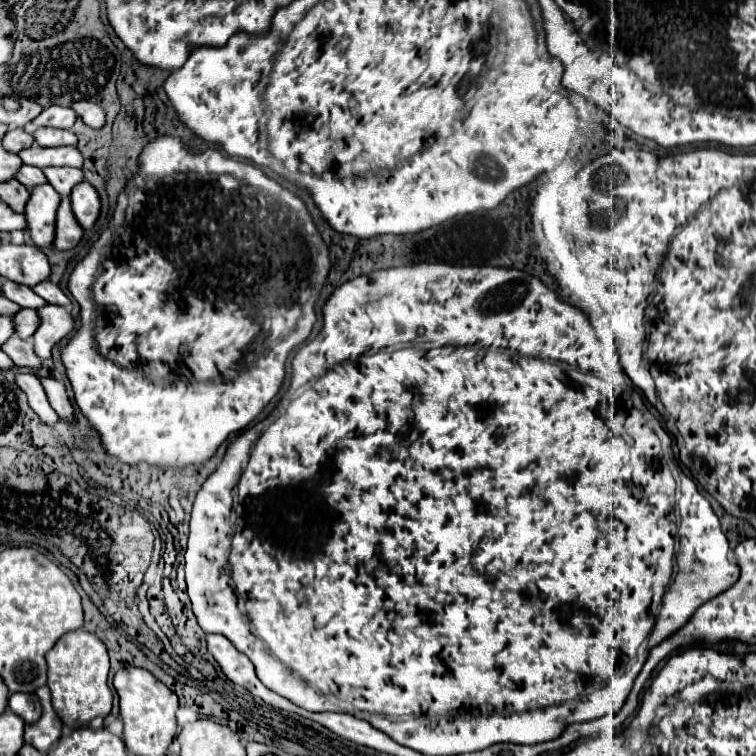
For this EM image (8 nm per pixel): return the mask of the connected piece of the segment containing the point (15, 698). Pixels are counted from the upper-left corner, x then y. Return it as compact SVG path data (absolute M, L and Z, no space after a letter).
M12 693L8 699L8 707L26 723L36 723L42 715L40 699L34 693Z

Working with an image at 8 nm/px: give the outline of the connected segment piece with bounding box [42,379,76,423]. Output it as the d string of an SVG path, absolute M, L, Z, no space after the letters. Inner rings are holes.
M42 379L42 385L46 389L46 395L48 395L48 401L52 405L52 409L60 415L60 419L64 419L66 423L74 423L76 417L74 417L74 407L66 395L66 387L62 381L58 379Z

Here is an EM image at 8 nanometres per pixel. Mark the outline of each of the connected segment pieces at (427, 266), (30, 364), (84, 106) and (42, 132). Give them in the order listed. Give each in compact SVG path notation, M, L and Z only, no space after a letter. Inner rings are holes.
M416 263L416 265L380 269L380 271L374 271L370 275L360 275L356 279L350 279L344 285L340 285L338 289L334 289L330 293L330 297L326 299L324 307L322 307L322 315L324 315L324 319L322 319L320 333L312 335L304 345L300 345L296 349L296 355L292 359L290 387L288 387L286 395L281 398L282 400L280 399L277 403L279 411L274 421L256 439L256 443L252 447L252 457L248 459L248 465L246 465L244 473L240 477L240 485L238 485L238 481L230 483L230 485L226 485L226 483L222 485L220 483L220 469L218 469L204 481L204 485L200 487L200 491L196 495L194 509L192 509L192 521L190 521L190 537L188 537L184 569L186 569L188 595L190 595L194 615L198 619L198 625L202 627L202 631L204 633L220 633L220 635L228 637L234 643L234 647L238 651L242 651L254 663L258 679L268 689L272 689L278 695L290 699L298 707L302 707L306 711L344 711L344 713L350 713L354 717L366 719L370 725L374 725L378 731L392 737L396 743L410 747L414 751L420 751L424 755L460 755L460 753L480 751L480 749L486 749L486 747L496 745L496 743L542 743L542 741L550 741L552 737L560 737L560 733L572 723L604 717L610 711L612 713L620 711L626 699L618 699L618 703L602 703L602 707L600 705L592 707L592 705L584 705L578 695L584 695L584 689L588 691L590 687L604 685L604 681L608 683L608 679L614 677L618 669L626 669L636 659L638 653L646 653L648 635L652 633L652 625L656 625L656 617L660 613L660 607L664 605L666 593L668 593L668 607L672 607L672 615L674 615L672 629L676 631L694 615L694 611L700 605L704 605L706 601L714 599L716 595L720 595L722 591L732 587L734 581L740 575L740 569L730 559L728 539L720 529L718 517L714 515L710 503L706 501L705 497L702 497L692 478L685 475L681 477L681 497L678 501L678 510L680 517L682 517L680 527L678 527L678 518L670 518L672 507L676 503L676 497L674 497L676 481L672 477L670 459L666 457L670 453L664 451L664 449L672 448L672 438L653 414L649 411L643 413L638 409L638 405L644 405L644 401L642 401L638 389L632 385L632 381L620 366L614 337L608 337L608 343L606 341L600 342L596 337L594 327L588 321L588 317L578 307L562 301L538 277L528 275L526 271L520 271L520 269L506 269L506 267L492 267L492 265L458 267L458 265L446 265L446 263ZM677 531L680 531L680 553L675 554L674 545ZM290 619L294 619L294 643L292 643Z
M12 337L12 341L6 341L2 347L12 361L18 367L28 367L28 369L40 369L42 367L42 359L34 353L34 343L20 339L20 337Z
M78 101L76 105L72 105L76 115L92 129L100 129L106 125L106 113L100 105L90 103L90 101Z
M40 127L34 131L34 139L40 147L62 147L62 145L76 145L78 139L72 131L64 129L48 129Z

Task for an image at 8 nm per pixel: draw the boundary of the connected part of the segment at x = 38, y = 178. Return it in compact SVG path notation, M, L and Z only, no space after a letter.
M22 165L22 169L20 169L20 173L16 175L16 179L26 187L26 189L32 189L32 187L36 187L36 185L42 185L42 183L46 183L48 179L46 179L46 175L40 171L40 169L36 169L36 167L28 167L28 165Z

